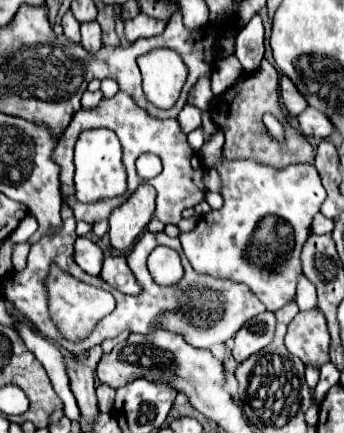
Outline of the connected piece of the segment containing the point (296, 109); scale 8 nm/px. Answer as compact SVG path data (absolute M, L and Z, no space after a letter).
M285 75L281 77L281 101L291 115L301 115L303 109L307 107L305 97L297 91L297 87Z

